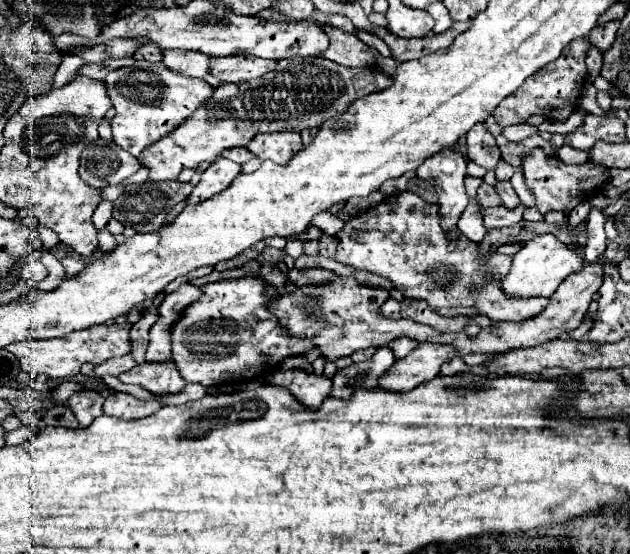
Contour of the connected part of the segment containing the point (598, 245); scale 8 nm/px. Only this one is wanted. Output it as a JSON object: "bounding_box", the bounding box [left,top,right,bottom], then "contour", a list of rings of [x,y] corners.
{"bounding_box":[586,209,608,263],"contour":[[[592,209],[588,215],[588,245],[586,245],[586,261],[594,263],[608,247],[608,239],[606,239],[606,231],[604,231],[604,223],[606,217],[602,215],[602,211]]]}

